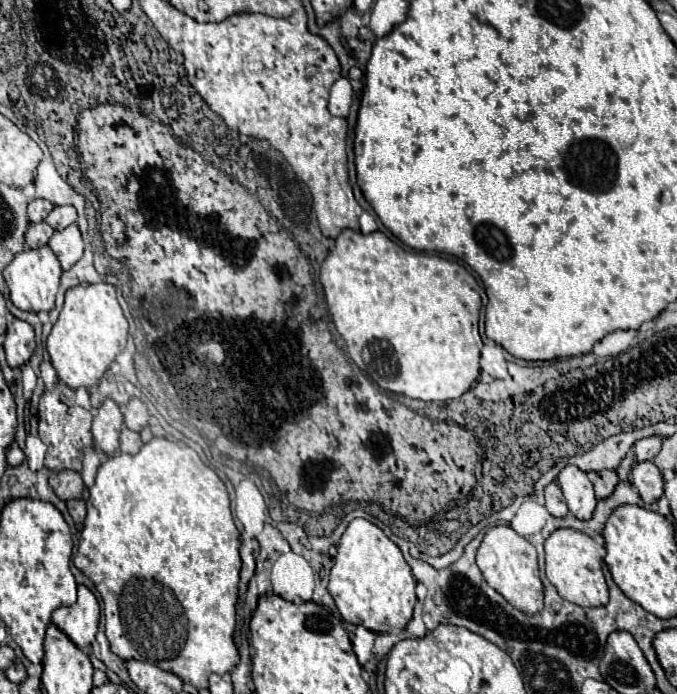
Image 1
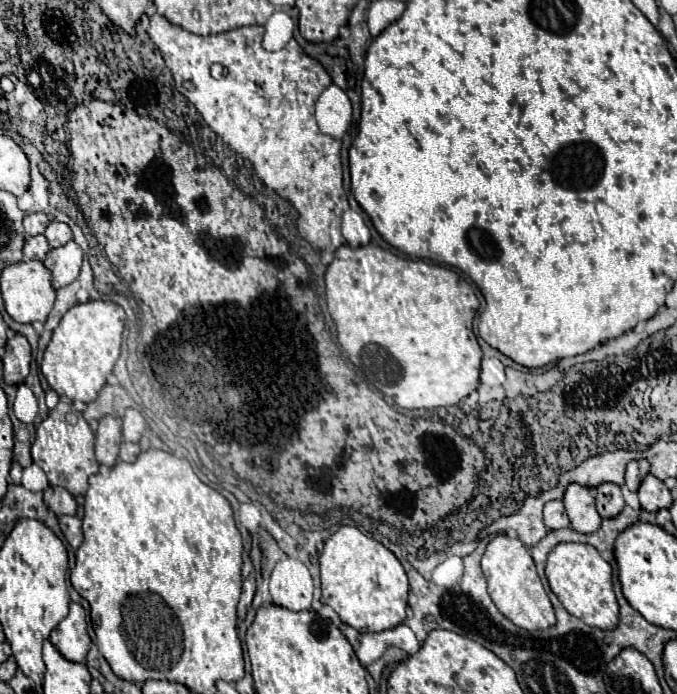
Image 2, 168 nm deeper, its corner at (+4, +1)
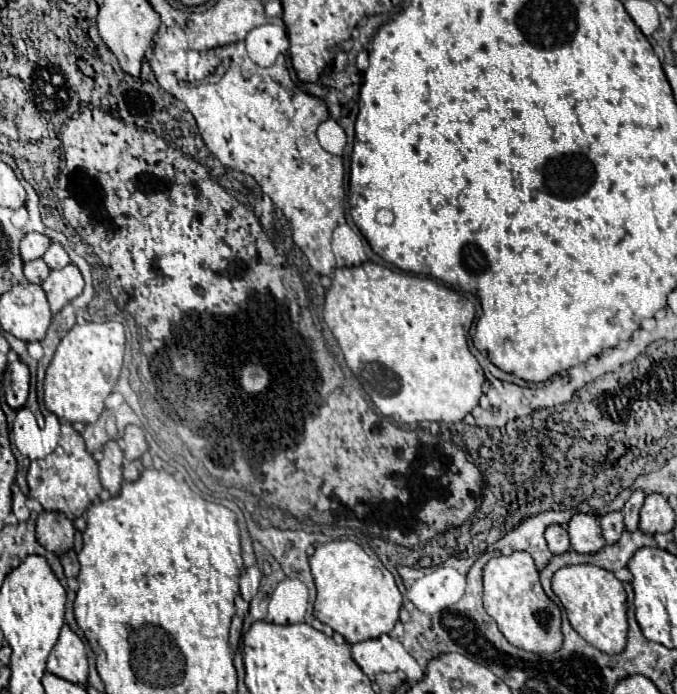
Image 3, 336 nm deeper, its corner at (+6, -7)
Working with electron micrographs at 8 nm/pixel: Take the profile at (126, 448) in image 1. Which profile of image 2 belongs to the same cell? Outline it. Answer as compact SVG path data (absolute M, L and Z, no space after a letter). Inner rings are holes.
M123 442L123 444L121 444L119 458L121 458L123 462L135 462L135 460L137 460L137 456L139 456L139 452L141 452L139 444L129 444L129 442Z

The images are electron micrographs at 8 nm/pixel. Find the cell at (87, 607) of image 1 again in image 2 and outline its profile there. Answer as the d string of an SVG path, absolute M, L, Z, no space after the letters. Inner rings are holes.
M71 602L69 614L51 632L49 640L69 662L85 662L91 646L91 638L85 626L85 610L79 604Z

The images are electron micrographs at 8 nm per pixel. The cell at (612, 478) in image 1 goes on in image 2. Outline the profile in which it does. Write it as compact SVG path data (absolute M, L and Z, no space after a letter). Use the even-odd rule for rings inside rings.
M601 484L601 488L597 488L595 504L601 518L617 518L625 508L621 488L617 484Z

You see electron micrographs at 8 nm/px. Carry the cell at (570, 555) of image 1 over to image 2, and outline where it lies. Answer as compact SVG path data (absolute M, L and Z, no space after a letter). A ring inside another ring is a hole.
M559 544L551 550L545 566L545 574L551 590L561 600L565 610L585 624L599 628L603 632L613 630L619 622L619 604L613 590L613 570L601 554L589 544Z

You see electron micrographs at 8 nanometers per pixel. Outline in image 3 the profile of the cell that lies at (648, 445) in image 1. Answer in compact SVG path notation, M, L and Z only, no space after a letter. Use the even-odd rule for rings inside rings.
M635 490L635 492L631 494L631 498L625 502L625 508L621 510L623 516L625 516L625 528L627 528L629 532L637 530L637 526L639 526L639 512L641 512L643 500L645 500L643 490Z

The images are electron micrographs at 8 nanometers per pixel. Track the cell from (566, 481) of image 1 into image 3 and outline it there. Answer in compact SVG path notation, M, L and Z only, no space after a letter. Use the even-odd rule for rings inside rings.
M575 514L569 520L571 548L579 554L595 554L605 546L601 536L601 526L593 514Z

